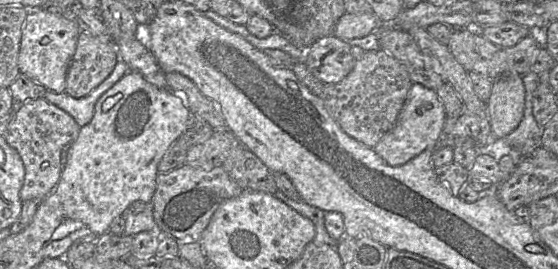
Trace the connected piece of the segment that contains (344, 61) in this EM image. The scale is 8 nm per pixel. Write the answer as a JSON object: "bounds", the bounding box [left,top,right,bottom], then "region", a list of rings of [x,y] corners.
{"bounds":[304,35,355,84],"region":[[[334,35],[314,42],[304,57],[311,73],[325,84],[341,82],[352,71],[355,61],[351,46]]]}

